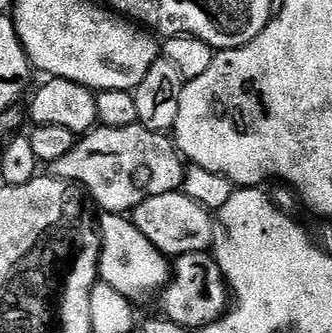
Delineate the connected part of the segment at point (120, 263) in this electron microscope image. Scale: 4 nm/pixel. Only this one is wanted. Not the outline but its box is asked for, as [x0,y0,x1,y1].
[98,213,170,299]

